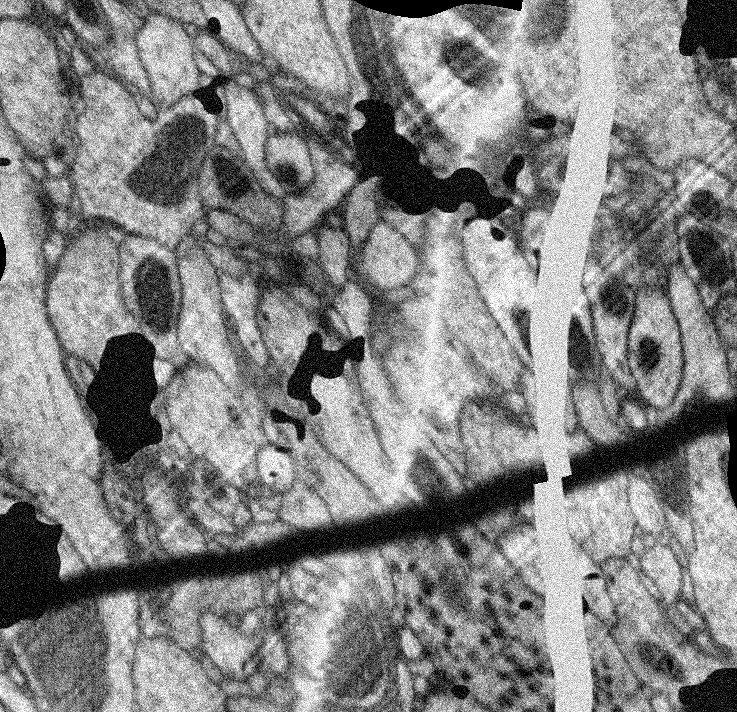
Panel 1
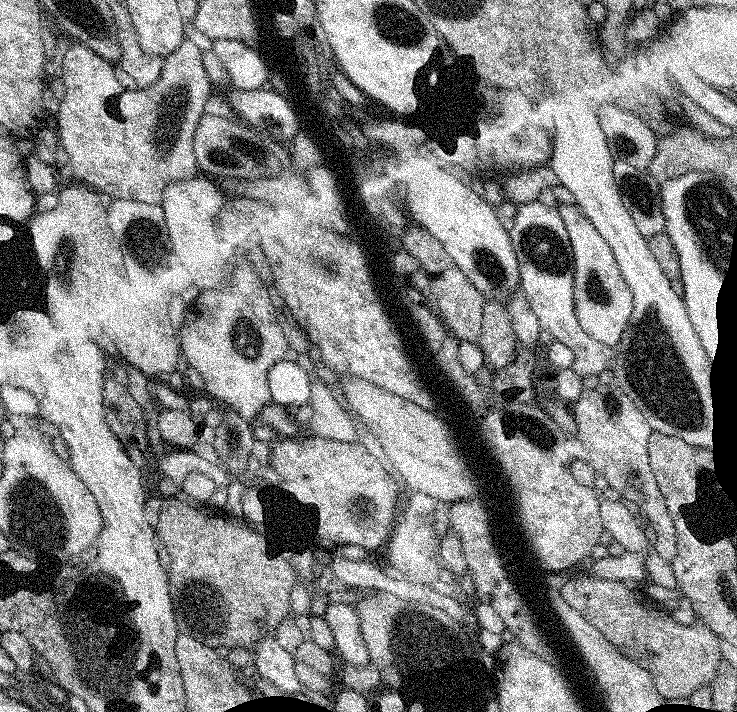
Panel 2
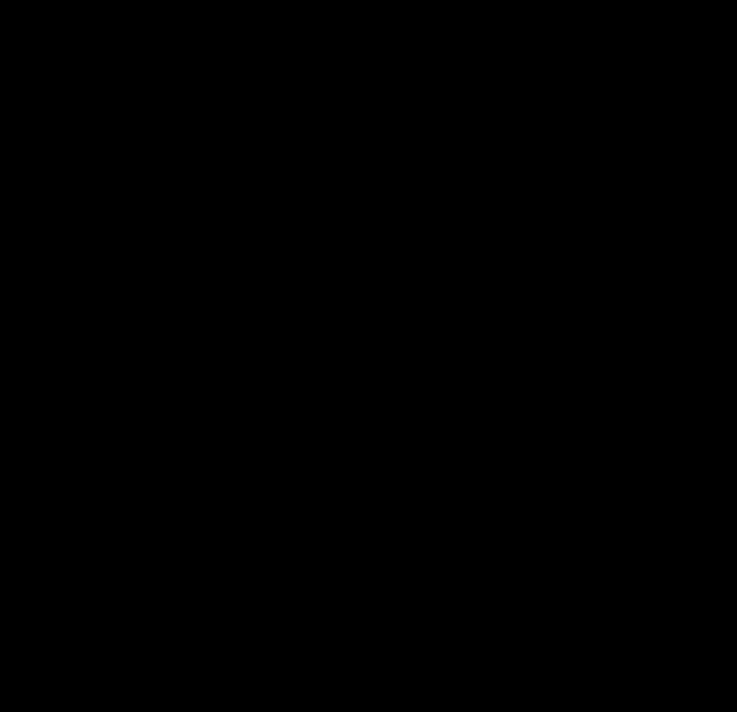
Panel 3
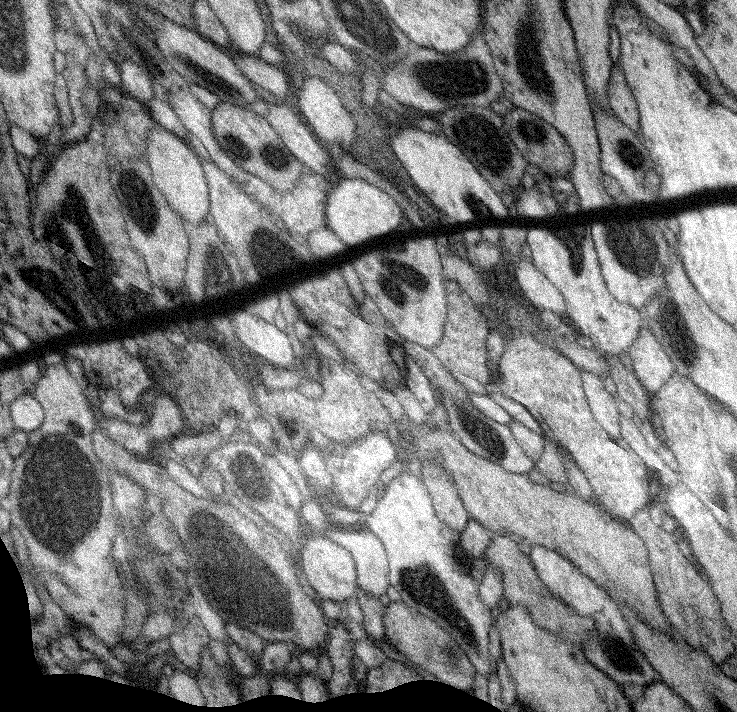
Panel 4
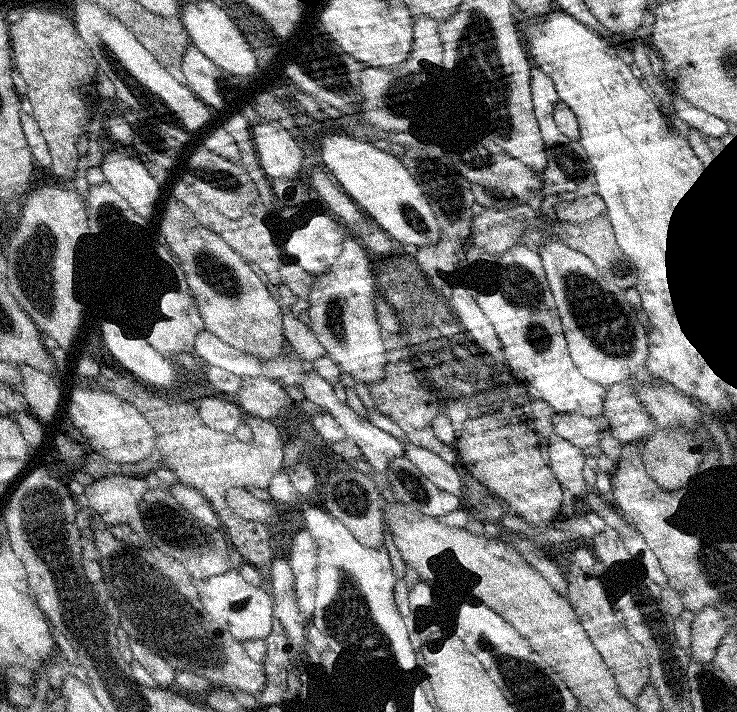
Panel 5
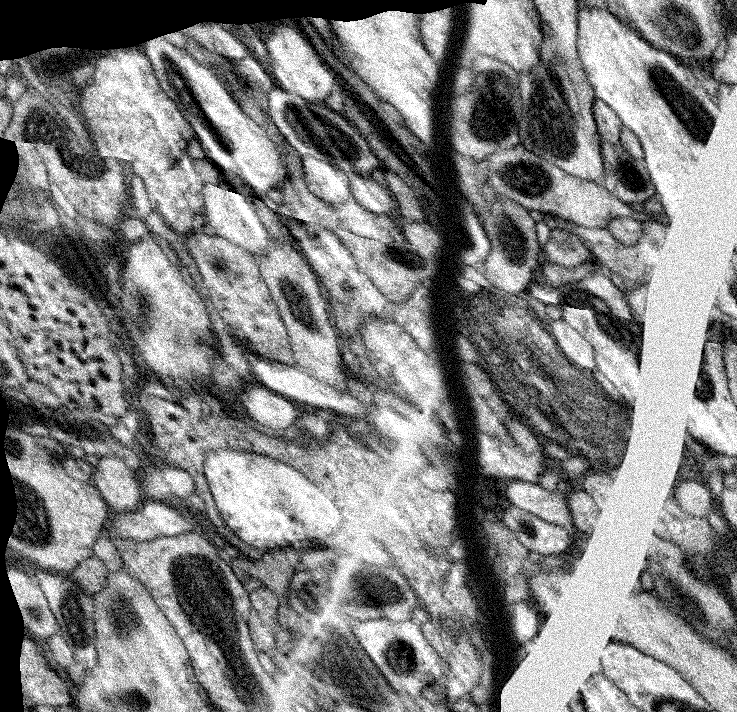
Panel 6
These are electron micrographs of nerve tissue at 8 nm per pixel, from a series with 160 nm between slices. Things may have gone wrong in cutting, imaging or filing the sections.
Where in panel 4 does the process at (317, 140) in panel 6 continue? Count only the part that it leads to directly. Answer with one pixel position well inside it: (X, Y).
(207, 23)

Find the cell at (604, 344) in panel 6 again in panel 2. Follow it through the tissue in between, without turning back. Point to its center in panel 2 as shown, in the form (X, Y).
(540, 238)

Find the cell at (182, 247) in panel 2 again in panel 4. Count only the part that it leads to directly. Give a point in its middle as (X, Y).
(176, 172)

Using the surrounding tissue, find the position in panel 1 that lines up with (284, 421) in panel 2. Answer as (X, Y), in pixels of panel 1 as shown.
(267, 498)

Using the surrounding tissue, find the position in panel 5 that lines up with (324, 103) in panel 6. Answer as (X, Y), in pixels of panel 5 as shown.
(245, 66)

